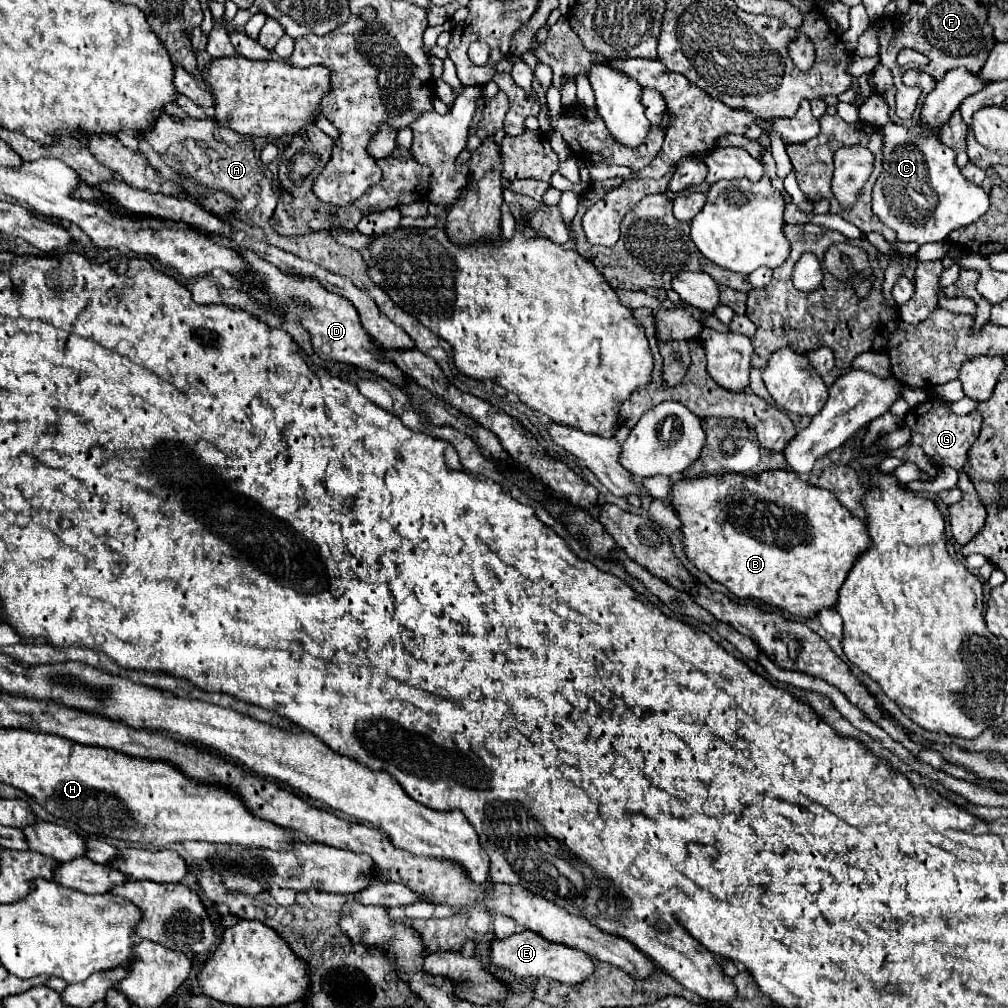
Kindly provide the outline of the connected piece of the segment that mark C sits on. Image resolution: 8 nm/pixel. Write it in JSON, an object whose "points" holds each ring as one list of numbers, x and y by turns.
{"points":[[886,125,882,127,884,135,884,169,874,185,874,197,872,197,872,211,890,227,894,229,896,237,902,243,936,243,946,241,946,237,976,219,980,219,988,209,988,195,982,187,976,187,972,183,966,183,960,169,956,167,956,155,938,141,936,135,924,137,918,127,900,127,900,125]]}

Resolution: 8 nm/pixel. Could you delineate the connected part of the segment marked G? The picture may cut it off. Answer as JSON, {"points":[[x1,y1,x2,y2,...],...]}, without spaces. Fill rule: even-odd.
{"points":[[932,397,928,401,912,407,908,411,908,415,904,417,902,425,908,427,910,433,912,433,910,443,922,447,924,453,930,457,930,461,936,467,950,465,952,469,960,471,964,467,964,461,966,461,966,451,970,449,970,445,976,441,976,437,980,433,982,417,980,417,978,411,972,411,972,413,968,413,964,417,954,415,950,411,950,405,948,403,944,403,940,397]]}

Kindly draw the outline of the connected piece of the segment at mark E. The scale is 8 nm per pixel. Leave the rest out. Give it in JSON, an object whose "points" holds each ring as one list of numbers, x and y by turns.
{"points":[[530,929,514,933,508,939,494,939,492,941,492,963,498,967,510,969,518,977,538,977,538,979,546,977,546,979,556,979,566,985,582,983,594,973,594,961,588,955,584,955,578,949,570,949,562,943,552,943]]}

